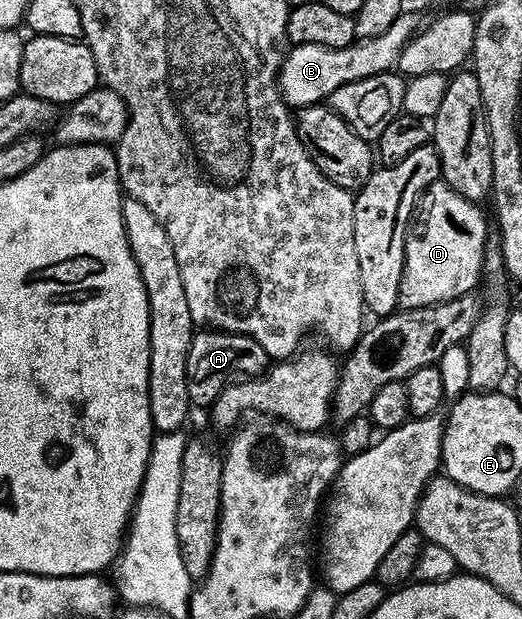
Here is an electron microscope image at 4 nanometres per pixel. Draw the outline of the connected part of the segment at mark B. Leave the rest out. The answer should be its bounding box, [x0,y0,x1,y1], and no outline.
[277,32,403,110]

